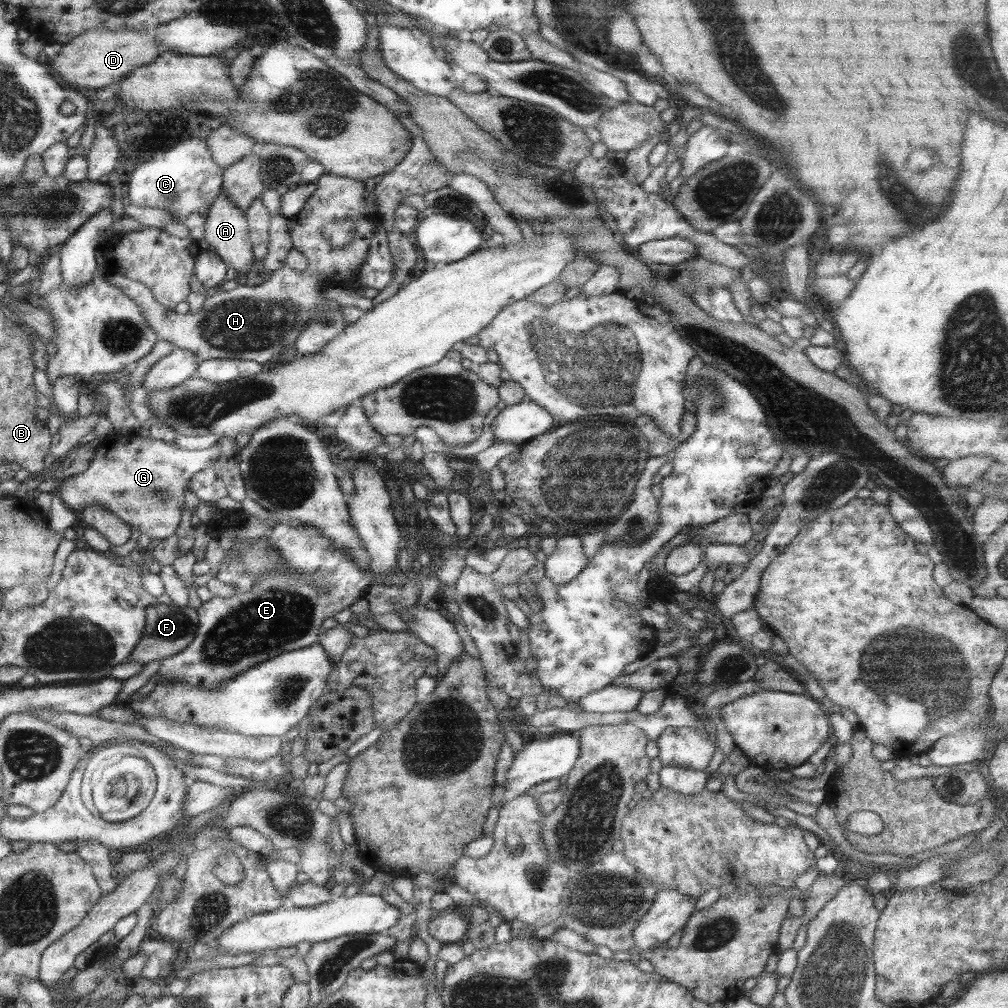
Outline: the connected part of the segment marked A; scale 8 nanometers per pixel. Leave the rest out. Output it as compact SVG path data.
M223 192L217 193L208 207L203 240L207 243L209 250L221 258L227 268L233 269L239 275L245 275L246 269L255 260L251 253L252 243L248 238L248 227L244 212L236 208L234 202Z

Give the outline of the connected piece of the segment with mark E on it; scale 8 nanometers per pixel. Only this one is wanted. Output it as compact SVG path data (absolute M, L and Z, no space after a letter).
M282 518L274 524L269 524L266 536L269 545L281 557L281 563L293 569L293 574L287 576L269 574L257 582L253 581L249 591L241 592L229 587L231 596L227 596L227 599L211 596L206 602L195 603L198 625L193 638L181 652L159 660L157 684L169 682L190 688L216 688L234 678L236 674L246 672L279 653L316 644L321 632L321 622L357 602L362 598L366 588L375 583L375 577L371 573L361 571L359 565L353 563L351 557L345 555L343 551L335 549L331 541L327 541L327 537L323 538L319 531L297 519Z

